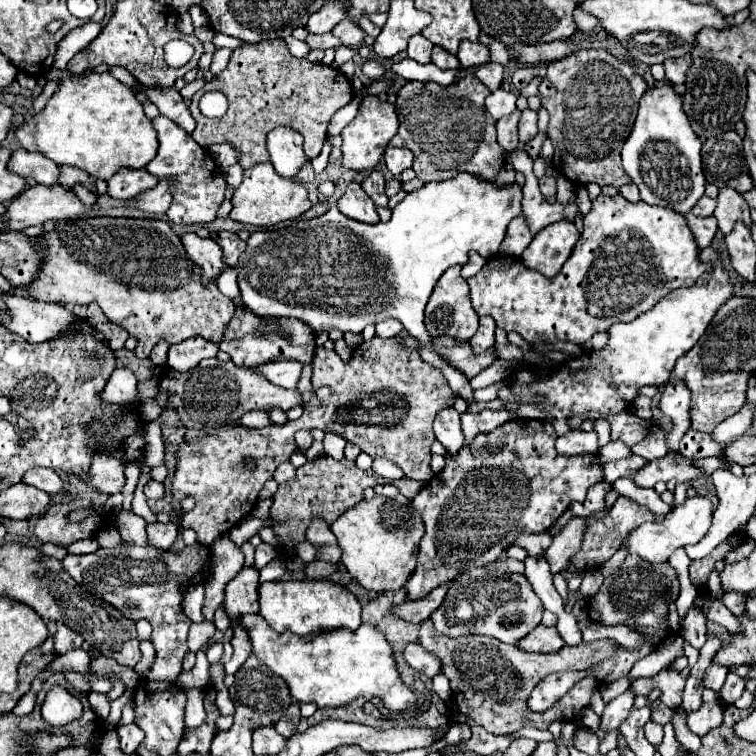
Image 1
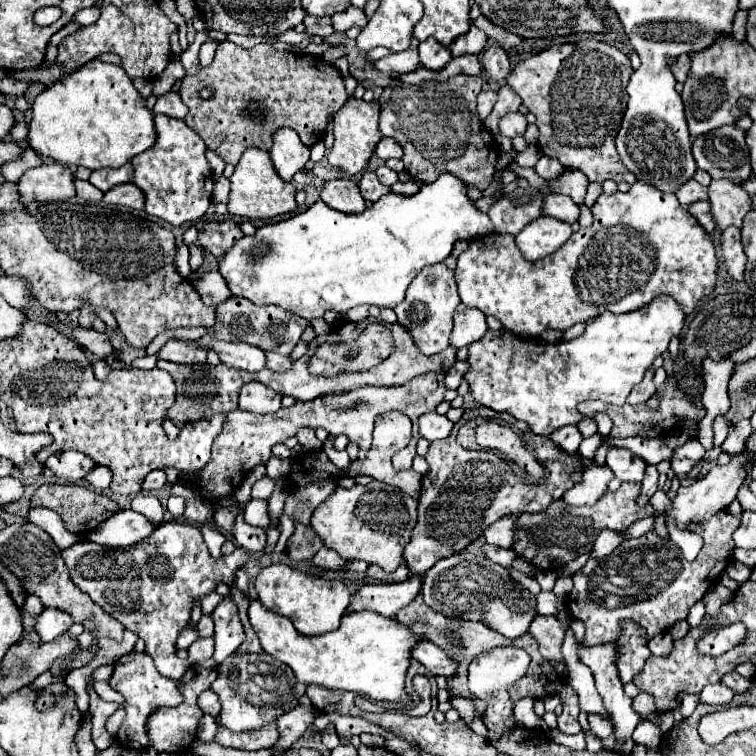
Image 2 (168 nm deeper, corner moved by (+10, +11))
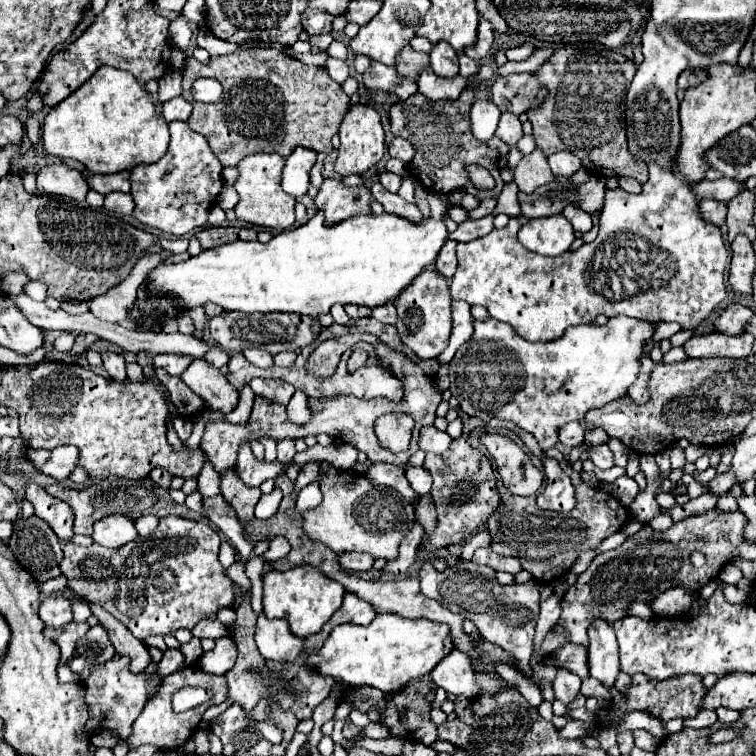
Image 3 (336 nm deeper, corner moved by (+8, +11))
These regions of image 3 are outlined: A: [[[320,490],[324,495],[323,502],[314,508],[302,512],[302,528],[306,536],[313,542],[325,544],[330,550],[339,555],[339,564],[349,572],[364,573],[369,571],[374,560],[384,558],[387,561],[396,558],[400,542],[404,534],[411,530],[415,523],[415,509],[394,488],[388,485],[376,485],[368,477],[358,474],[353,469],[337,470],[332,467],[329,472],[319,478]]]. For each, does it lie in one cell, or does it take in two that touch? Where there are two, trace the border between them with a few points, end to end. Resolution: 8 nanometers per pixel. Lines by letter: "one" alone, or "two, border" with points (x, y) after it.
A: two, border (339, 555), (343, 551), (353, 550), (369, 553), (376, 558)

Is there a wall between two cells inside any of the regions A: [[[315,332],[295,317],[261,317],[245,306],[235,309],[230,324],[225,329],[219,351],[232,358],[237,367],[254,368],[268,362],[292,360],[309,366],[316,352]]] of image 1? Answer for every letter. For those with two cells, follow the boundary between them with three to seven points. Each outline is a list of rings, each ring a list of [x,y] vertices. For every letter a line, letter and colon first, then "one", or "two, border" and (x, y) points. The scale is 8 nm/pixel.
A: one

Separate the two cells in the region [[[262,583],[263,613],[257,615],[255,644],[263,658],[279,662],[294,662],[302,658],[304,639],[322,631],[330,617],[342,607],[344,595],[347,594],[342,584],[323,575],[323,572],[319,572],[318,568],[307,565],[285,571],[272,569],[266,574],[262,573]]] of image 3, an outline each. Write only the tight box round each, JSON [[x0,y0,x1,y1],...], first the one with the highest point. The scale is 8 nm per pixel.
[[262,565,344,639],[255,613,304,662]]

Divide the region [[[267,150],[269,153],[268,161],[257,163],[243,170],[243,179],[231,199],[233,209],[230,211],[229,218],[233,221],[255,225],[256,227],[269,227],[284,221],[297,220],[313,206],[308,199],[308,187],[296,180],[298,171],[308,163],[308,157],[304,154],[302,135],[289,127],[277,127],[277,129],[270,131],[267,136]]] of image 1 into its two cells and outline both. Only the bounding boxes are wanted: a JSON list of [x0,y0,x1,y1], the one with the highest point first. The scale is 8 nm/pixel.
[[267,127,308,179],[229,160,313,227]]

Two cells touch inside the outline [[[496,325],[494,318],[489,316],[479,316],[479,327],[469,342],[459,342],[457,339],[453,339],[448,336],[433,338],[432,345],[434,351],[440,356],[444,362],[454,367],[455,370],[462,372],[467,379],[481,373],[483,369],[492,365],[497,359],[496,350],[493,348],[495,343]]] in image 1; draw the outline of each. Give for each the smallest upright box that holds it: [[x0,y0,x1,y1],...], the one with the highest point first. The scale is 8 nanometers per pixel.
[[470,316,496,354],[433,336,497,379]]

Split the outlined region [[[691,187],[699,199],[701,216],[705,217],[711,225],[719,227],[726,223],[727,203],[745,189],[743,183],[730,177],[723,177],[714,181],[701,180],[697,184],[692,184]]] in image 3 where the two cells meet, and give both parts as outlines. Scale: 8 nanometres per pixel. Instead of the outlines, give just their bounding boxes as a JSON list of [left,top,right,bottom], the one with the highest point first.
[[691,177,745,203],[699,198,728,226]]

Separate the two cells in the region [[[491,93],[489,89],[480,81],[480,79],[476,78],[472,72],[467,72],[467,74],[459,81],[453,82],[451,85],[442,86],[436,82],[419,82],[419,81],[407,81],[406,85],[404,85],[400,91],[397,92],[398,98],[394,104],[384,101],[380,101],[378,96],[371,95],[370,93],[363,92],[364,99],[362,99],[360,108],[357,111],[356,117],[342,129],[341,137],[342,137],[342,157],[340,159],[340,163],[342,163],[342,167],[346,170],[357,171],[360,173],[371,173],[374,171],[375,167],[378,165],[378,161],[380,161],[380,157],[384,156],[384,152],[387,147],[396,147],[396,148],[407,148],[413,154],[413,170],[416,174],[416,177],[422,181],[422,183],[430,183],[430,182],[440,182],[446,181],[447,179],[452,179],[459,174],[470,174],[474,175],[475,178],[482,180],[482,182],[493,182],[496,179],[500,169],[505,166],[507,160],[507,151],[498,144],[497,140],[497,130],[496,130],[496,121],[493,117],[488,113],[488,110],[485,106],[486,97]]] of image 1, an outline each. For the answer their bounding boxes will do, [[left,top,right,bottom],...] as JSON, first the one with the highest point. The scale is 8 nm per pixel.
[[389,72,507,184],[340,92,399,173]]

